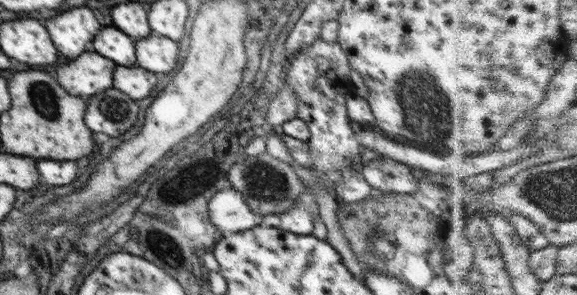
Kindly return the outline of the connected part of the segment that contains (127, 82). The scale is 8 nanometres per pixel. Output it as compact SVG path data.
M117 65L113 87L126 93L131 99L145 99L157 85L157 75L141 66L125 67Z

